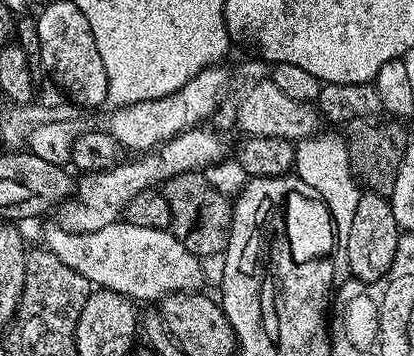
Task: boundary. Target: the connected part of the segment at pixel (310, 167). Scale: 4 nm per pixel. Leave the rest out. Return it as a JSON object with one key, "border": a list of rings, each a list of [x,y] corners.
{"border":[[[317,133],[311,138],[298,140],[294,151],[296,153],[294,174],[316,191],[331,213],[334,227],[332,275],[334,282],[340,285],[350,278],[347,254],[348,234],[351,233],[355,208],[363,194],[350,169],[348,143],[340,134]]]}

